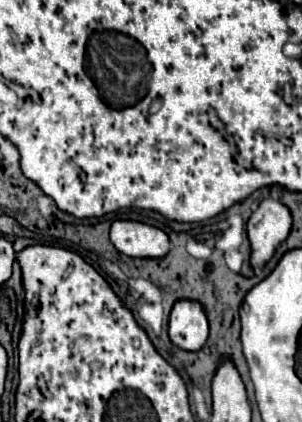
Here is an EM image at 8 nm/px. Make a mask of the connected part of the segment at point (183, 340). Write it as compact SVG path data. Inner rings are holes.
M175 302L169 318L169 340L187 352L197 352L207 340L209 324L199 302Z

